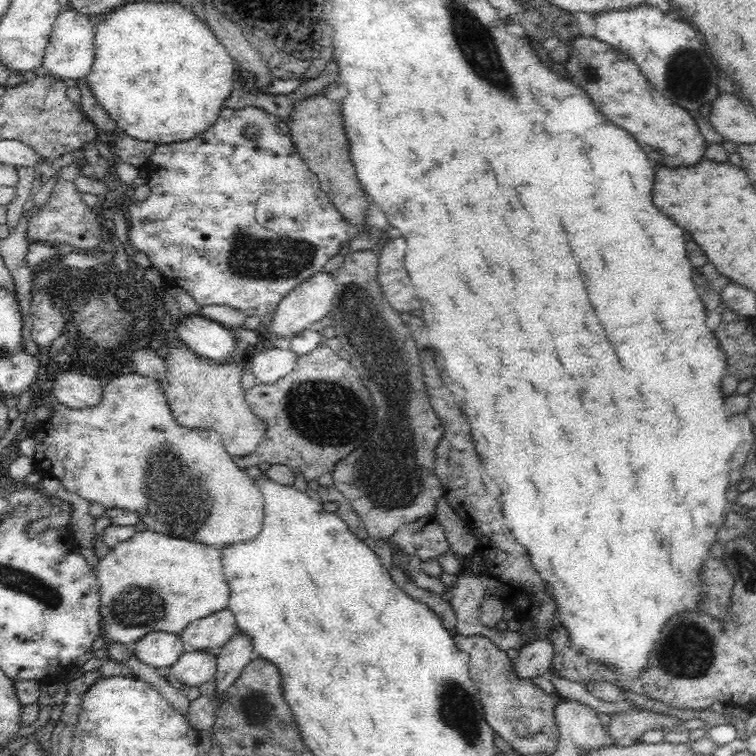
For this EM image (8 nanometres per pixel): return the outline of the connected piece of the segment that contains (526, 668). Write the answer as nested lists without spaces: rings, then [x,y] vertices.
[[[548,638],[530,641],[519,650],[514,659],[515,674],[521,679],[533,680],[551,668],[554,647]]]

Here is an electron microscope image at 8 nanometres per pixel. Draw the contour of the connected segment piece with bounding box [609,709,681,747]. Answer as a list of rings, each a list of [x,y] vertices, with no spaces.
[[[638,709],[628,713],[613,714],[610,717],[609,735],[612,737],[612,744],[616,747],[627,747],[632,745],[644,732],[656,726],[676,728],[680,724],[680,719],[676,717]]]

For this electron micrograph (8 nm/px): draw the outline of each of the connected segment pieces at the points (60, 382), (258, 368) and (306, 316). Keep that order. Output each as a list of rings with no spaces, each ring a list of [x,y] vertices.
[[[64,372],[56,378],[51,393],[64,402],[64,406],[76,406],[76,410],[84,410],[84,406],[96,406],[96,402],[100,402],[102,389],[98,380],[86,374]]]
[[[274,347],[257,353],[249,369],[254,373],[256,384],[271,385],[294,370],[296,358],[292,350]]]
[[[324,270],[317,272],[314,276],[304,280],[302,284],[292,289],[279,303],[273,314],[270,332],[280,338],[295,337],[296,334],[306,330],[308,324],[318,321],[327,321],[334,306],[337,291],[337,280]]]

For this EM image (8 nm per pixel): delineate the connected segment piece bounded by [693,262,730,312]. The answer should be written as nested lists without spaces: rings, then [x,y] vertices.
[[[711,262],[701,267],[694,267],[694,284],[704,300],[704,306],[708,312],[716,310],[722,305],[721,294],[723,288],[730,282],[728,277],[720,274]]]

